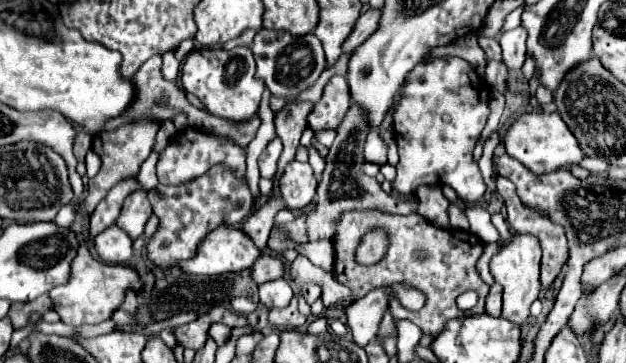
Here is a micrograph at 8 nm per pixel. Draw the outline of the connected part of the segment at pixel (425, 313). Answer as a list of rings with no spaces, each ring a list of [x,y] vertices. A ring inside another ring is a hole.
[[[377,209],[369,211],[343,211],[335,223],[335,277],[347,277],[347,287],[351,287],[351,295],[347,297],[345,305],[351,305],[353,301],[365,297],[369,291],[375,287],[389,287],[395,283],[409,283],[421,289],[427,295],[427,303],[419,313],[411,313],[401,307],[393,307],[393,319],[395,323],[401,319],[413,321],[423,333],[437,337],[445,323],[449,319],[457,317],[471,317],[485,313],[485,297],[489,293],[489,285],[479,277],[477,273],[477,259],[483,253],[483,241],[469,233],[469,231],[455,231],[455,229],[439,229],[425,221],[421,215],[411,213],[411,215],[393,215],[393,213],[383,213]],[[383,225],[383,229],[389,235],[389,251],[383,257],[381,263],[373,267],[363,267],[355,263],[355,249],[359,245],[359,239],[363,233],[367,233],[371,227]],[[473,239],[473,241],[471,241]],[[417,251],[423,253],[423,257],[417,257]],[[463,291],[475,291],[479,295],[479,301],[473,309],[469,311],[459,311],[455,305],[455,299]]]

